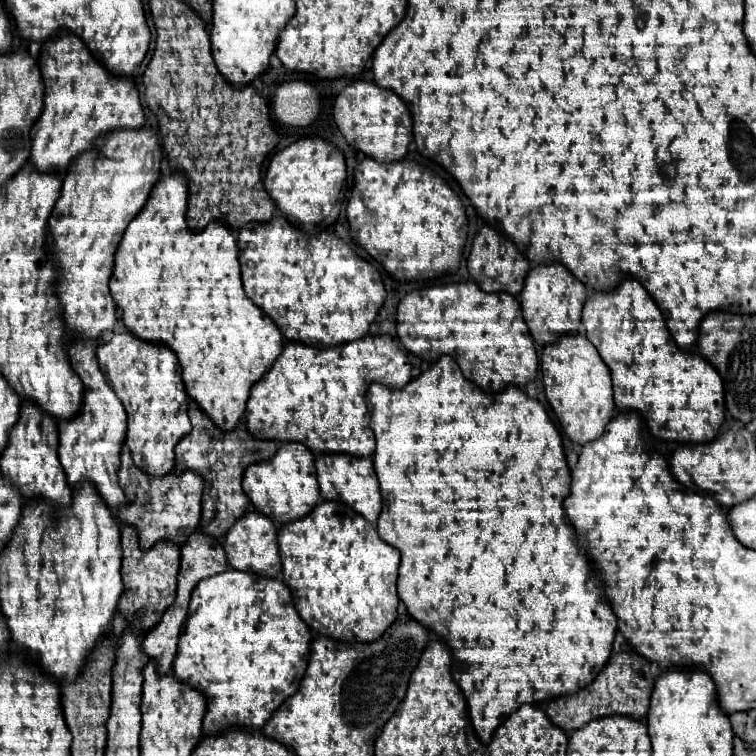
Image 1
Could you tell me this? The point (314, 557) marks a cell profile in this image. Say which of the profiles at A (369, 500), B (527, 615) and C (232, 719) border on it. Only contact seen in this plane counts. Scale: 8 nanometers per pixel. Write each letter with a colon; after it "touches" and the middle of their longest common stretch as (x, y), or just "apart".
A: touches (351, 508)
B: touches (399, 561)
C: touches (295, 606)

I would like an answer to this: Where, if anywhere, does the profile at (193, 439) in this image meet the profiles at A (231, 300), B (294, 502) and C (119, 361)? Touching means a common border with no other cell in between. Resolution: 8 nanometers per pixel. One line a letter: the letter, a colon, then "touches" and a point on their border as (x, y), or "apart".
A: touches (211, 419)
B: touches (247, 467)
C: touches (183, 436)

